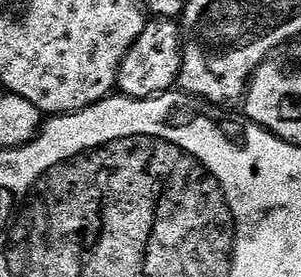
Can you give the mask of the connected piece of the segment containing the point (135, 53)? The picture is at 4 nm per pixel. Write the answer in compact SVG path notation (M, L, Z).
M153 17L121 62L116 90L127 99L150 99L174 90L181 78L181 28L174 20Z

